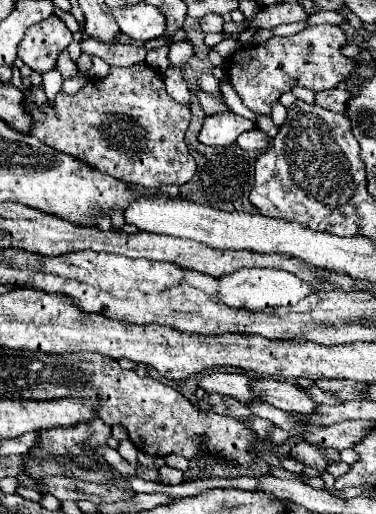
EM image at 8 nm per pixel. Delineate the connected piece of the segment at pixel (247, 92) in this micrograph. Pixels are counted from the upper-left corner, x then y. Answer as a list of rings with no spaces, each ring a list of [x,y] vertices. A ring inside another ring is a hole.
[[[306,26],[302,32],[294,36],[274,36],[268,42],[256,48],[242,48],[240,52],[232,54],[228,60],[228,78],[234,90],[240,94],[242,102],[254,114],[270,114],[272,104],[280,98],[280,94],[290,92],[292,86],[306,86],[310,90],[330,90],[338,82],[342,82],[354,68],[354,62],[340,54],[340,48],[346,44],[346,36],[338,26]]]

